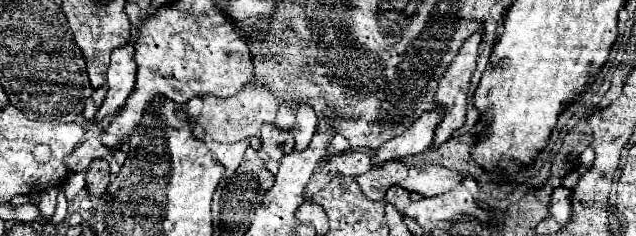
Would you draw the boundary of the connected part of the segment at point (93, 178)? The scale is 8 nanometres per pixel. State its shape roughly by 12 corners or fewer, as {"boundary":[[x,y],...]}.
{"boundary":[[95,158],[87,172],[87,190],[103,196],[109,186],[109,162]]}

